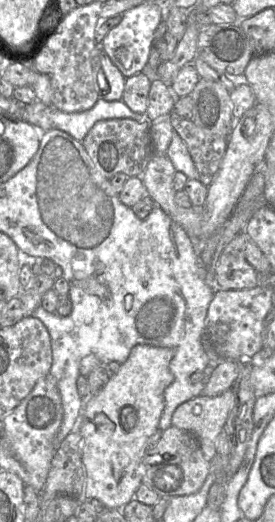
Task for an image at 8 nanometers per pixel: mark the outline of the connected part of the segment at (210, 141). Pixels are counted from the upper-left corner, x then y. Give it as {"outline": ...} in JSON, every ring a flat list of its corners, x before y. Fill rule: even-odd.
{"outline":[[170,114,174,131,182,138,199,173,199,180,206,185,214,179,225,154,228,137,212,134,178,115]]}

